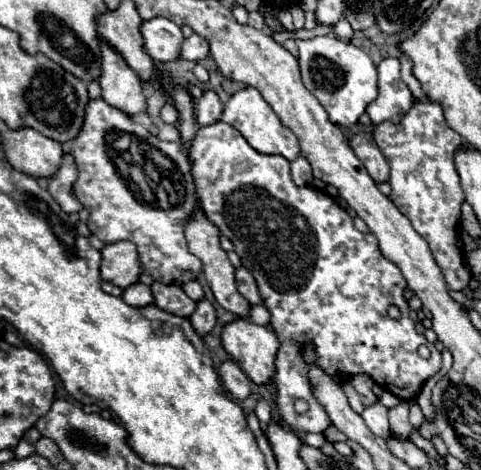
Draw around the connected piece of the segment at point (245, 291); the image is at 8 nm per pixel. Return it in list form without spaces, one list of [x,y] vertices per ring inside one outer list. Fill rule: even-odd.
[[[244,267],[236,269],[236,283],[240,295],[244,295],[250,305],[264,305],[264,299],[260,299],[260,291],[256,287],[256,279],[252,279],[252,275]]]

